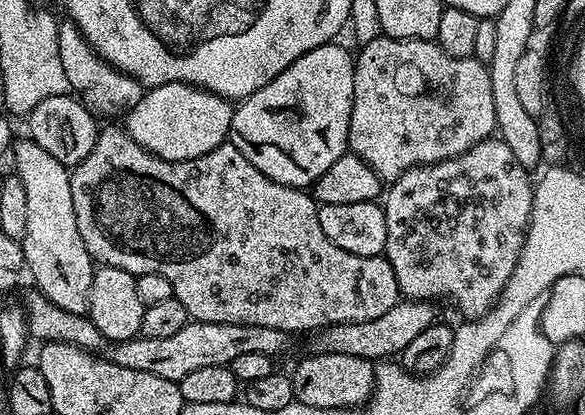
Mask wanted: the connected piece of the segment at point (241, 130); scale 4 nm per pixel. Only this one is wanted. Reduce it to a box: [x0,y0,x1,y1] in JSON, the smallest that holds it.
[228,41,355,188]

